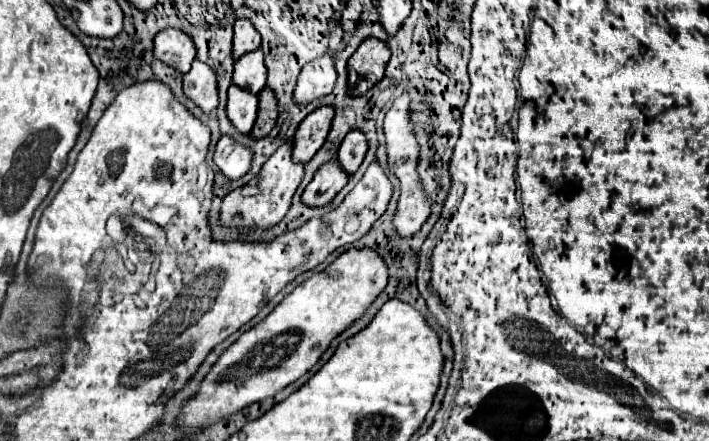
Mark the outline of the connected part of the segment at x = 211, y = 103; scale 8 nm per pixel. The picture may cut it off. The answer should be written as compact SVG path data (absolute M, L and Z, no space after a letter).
M194 61L192 69L184 75L184 93L204 111L212 113L218 105L218 85L212 67L202 61Z

